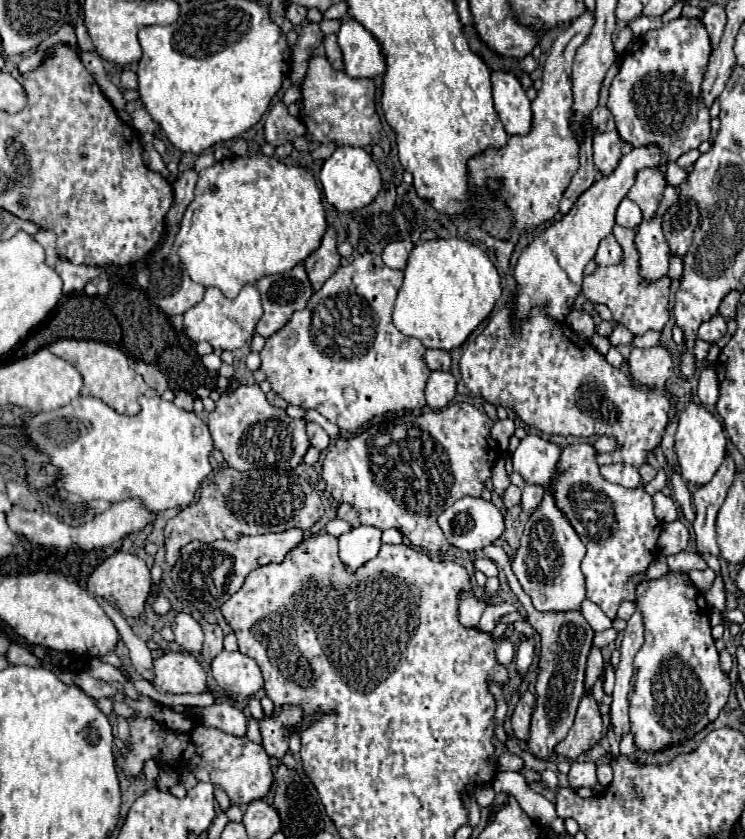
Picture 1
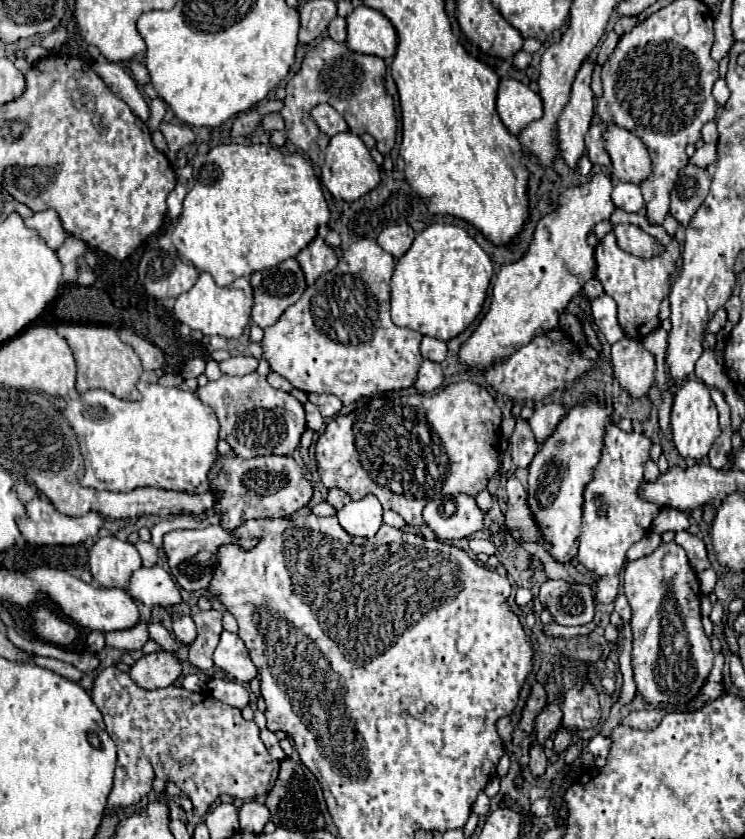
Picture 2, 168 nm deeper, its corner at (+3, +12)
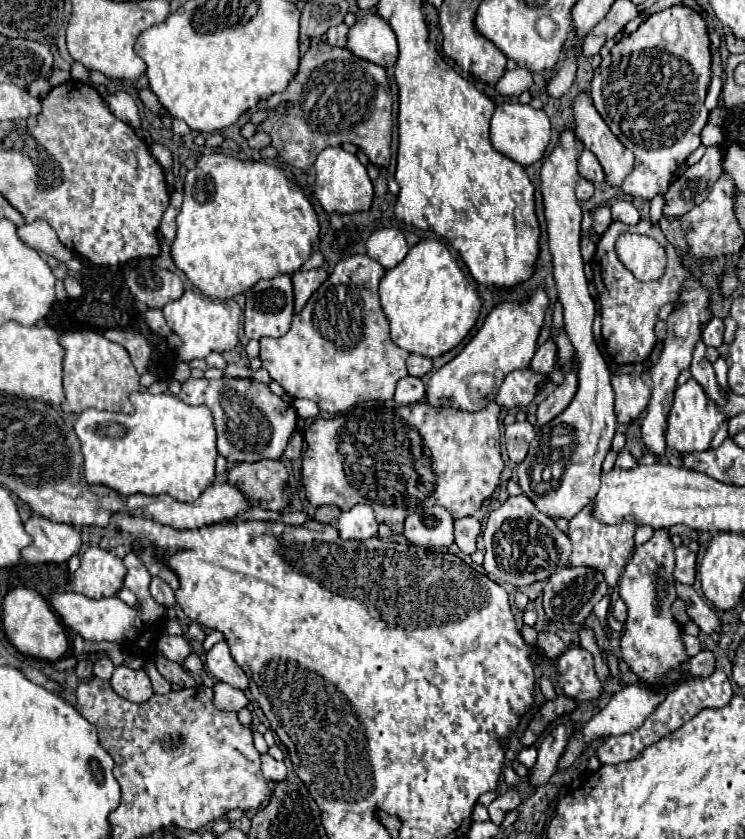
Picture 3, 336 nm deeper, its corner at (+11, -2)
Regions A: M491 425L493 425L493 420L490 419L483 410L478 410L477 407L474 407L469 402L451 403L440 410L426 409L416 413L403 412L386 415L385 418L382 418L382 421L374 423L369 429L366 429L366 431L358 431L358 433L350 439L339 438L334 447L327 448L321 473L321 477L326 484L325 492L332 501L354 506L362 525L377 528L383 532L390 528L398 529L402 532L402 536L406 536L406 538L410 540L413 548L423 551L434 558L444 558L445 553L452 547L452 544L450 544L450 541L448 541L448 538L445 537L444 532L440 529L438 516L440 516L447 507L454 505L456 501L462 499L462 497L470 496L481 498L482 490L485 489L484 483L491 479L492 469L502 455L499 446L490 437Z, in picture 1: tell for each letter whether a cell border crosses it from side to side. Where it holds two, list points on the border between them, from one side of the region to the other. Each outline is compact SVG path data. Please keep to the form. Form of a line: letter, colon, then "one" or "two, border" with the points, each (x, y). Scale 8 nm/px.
A: one

